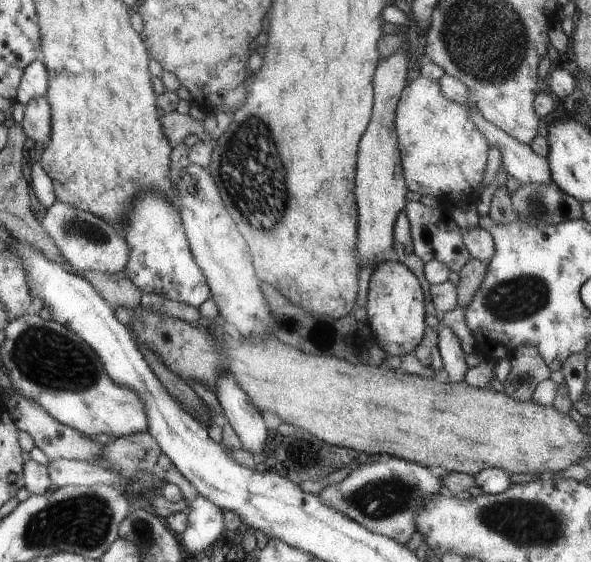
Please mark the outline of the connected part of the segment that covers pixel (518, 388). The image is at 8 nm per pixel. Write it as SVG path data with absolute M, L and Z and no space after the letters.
M532 346L517 347L509 360L510 369L503 382L503 392L514 401L531 399L534 388L550 375L550 369Z

